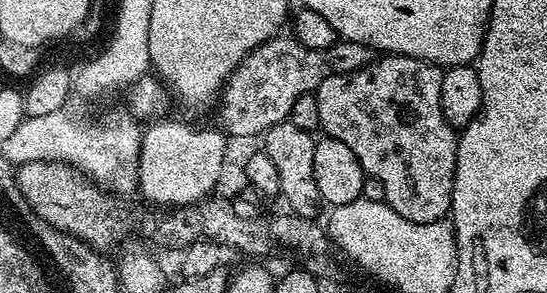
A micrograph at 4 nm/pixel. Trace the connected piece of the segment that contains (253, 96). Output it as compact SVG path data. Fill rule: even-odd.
M274 37L259 45L229 74L223 88L225 101L219 107L220 130L226 136L245 139L248 135L264 136L271 125L284 123L291 105L299 97L312 95L327 77L358 71L373 62L375 52L362 43L338 41L327 49L307 49L292 37ZM231 111L231 113L229 113Z

